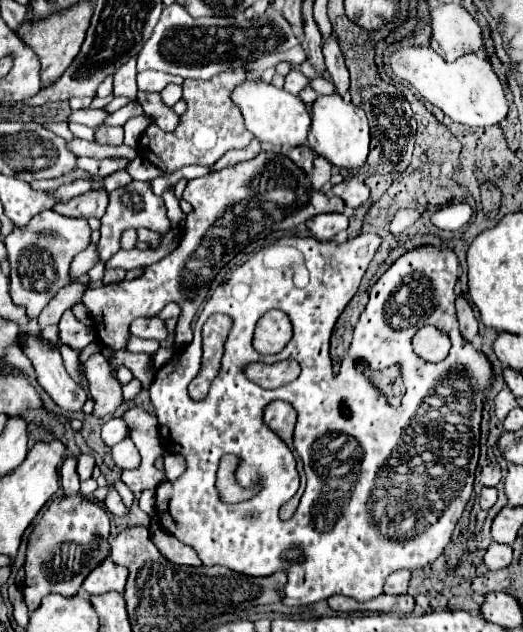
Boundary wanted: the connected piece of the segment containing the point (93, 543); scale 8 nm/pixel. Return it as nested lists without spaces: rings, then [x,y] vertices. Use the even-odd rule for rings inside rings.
[[[67,495],[51,501],[41,521],[33,527],[27,543],[27,559],[25,559],[25,583],[23,597],[33,611],[39,607],[41,599],[49,593],[59,593],[65,597],[77,595],[85,575],[101,563],[109,555],[109,517],[107,511],[87,497]]]

